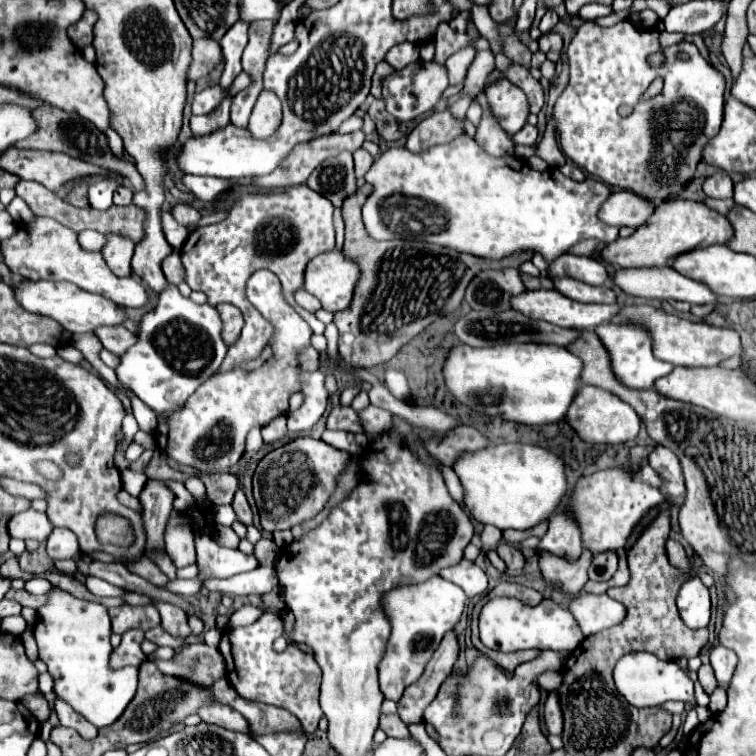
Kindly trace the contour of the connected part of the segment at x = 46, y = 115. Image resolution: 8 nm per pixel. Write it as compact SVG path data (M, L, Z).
M44 104L42 108L36 108L32 112L38 128L34 134L30 134L28 138L16 142L14 146L16 148L34 148L34 150L46 150L46 152L64 152L72 158L80 158L84 162L92 162L100 168L106 168L114 174L120 174L122 178L128 178L130 184L134 186L134 190L140 190L142 188L142 176L138 174L136 166L128 160L120 160L112 154L110 150L110 144L108 144L108 138L102 130L98 130L96 126L92 126L92 122L80 118L78 114L72 114L72 112L64 112L60 108L54 108L50 104Z

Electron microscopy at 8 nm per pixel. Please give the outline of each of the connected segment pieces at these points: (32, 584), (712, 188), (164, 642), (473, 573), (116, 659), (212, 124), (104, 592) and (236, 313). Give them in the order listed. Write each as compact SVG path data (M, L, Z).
M32 576L32 578L28 578L26 580L26 586L24 586L30 594L36 594L36 596L40 596L40 594L48 594L48 590L52 588L52 584L44 578L44 576Z
M716 172L712 176L706 178L704 182L704 192L708 198L732 198L734 192L732 192L732 180L728 174L722 174L722 172Z
M162 626L148 630L148 632L146 632L146 638L152 640L156 646L170 646L170 648L178 648L178 646L180 646L180 638L174 638L174 636L170 636L168 632L164 632Z
M462 560L460 564L452 566L452 568L444 568L440 572L440 576L444 580L450 580L454 584L458 584L468 598L474 598L474 596L480 596L486 592L486 574L482 572L480 566L468 562L468 560Z
M128 630L128 632L124 632L120 646L112 652L110 666L112 668L128 666L128 664L130 666L140 666L146 660L144 652L140 650L140 642L142 640L144 640L144 632L142 630Z
M232 96L224 98L222 104L210 114L206 114L206 116L192 116L190 118L192 134L196 134L196 136L212 134L212 132L220 130L222 126L228 126L228 122L230 122L230 104L232 104Z
M87 576L85 577L85 585L94 596L124 596L124 590L122 588L116 588L116 586L100 580L100 578Z
M220 304L220 306L216 306L216 310L222 318L222 336L224 338L238 338L240 330L244 326L240 310L232 304Z

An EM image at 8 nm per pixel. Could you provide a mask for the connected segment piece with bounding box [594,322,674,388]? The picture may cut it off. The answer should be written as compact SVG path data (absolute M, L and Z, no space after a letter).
M608 322L608 324L600 324L594 330L600 338L602 344L608 348L610 358L612 358L612 370L614 374L620 378L622 384L626 384L628 388L650 388L654 386L654 382L660 376L666 376L674 370L672 364L662 362L654 356L654 342L652 336L648 334L648 328L642 324L634 324L634 322L624 322L624 324L616 324L616 322Z

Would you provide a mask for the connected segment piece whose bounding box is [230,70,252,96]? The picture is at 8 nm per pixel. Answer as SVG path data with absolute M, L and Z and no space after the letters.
M242 70L242 72L234 78L234 82L232 82L232 88L230 88L232 96L234 96L234 94L238 94L240 90L246 90L250 84L252 84L252 76L250 76L248 72L244 72L244 70Z

